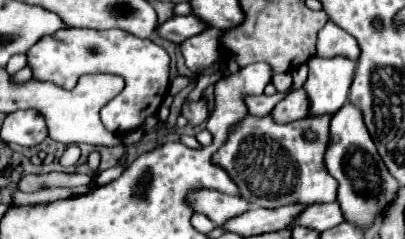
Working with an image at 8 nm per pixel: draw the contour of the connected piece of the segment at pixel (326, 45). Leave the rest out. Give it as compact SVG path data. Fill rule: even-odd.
M328 21L318 31L318 55L324 55L324 57L344 55L344 57L356 61L360 55L360 49L352 35L348 35L344 29L336 27L336 23Z

